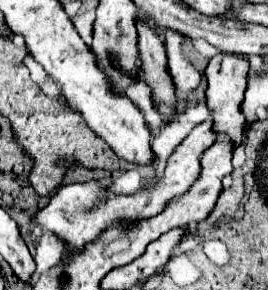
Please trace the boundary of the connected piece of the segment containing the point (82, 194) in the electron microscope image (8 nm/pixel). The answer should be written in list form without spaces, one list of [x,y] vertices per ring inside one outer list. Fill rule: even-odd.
[[[205,120],[205,122],[197,124],[191,130],[191,134],[169,156],[163,178],[159,178],[151,186],[139,188],[135,194],[117,194],[117,192],[111,192],[109,188],[103,188],[95,180],[85,182],[85,184],[61,186],[51,196],[49,204],[43,210],[37,212],[35,224],[39,224],[43,230],[51,230],[59,238],[63,238],[69,250],[81,250],[85,244],[93,242],[115,220],[123,220],[123,218],[141,220],[141,218],[147,218],[147,216],[151,218],[151,216],[155,216],[155,214],[161,212],[161,206],[165,206],[171,198],[183,194],[197,180],[197,176],[201,172],[201,164],[199,164],[201,152],[205,152],[205,148],[209,148],[209,144],[213,144],[215,138],[217,136],[211,130],[211,120]]]

